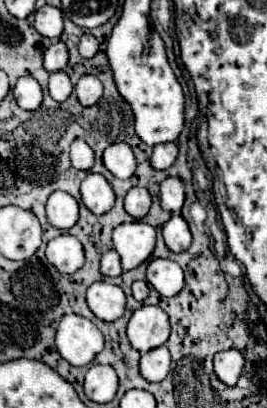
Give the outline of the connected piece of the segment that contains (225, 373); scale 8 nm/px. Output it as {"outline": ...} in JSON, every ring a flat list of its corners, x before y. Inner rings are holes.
{"outline":[[237,349,219,351,215,355,215,373,225,385,237,383,237,379,241,377,243,365,245,365,245,359,243,359,241,351,237,351]]}

